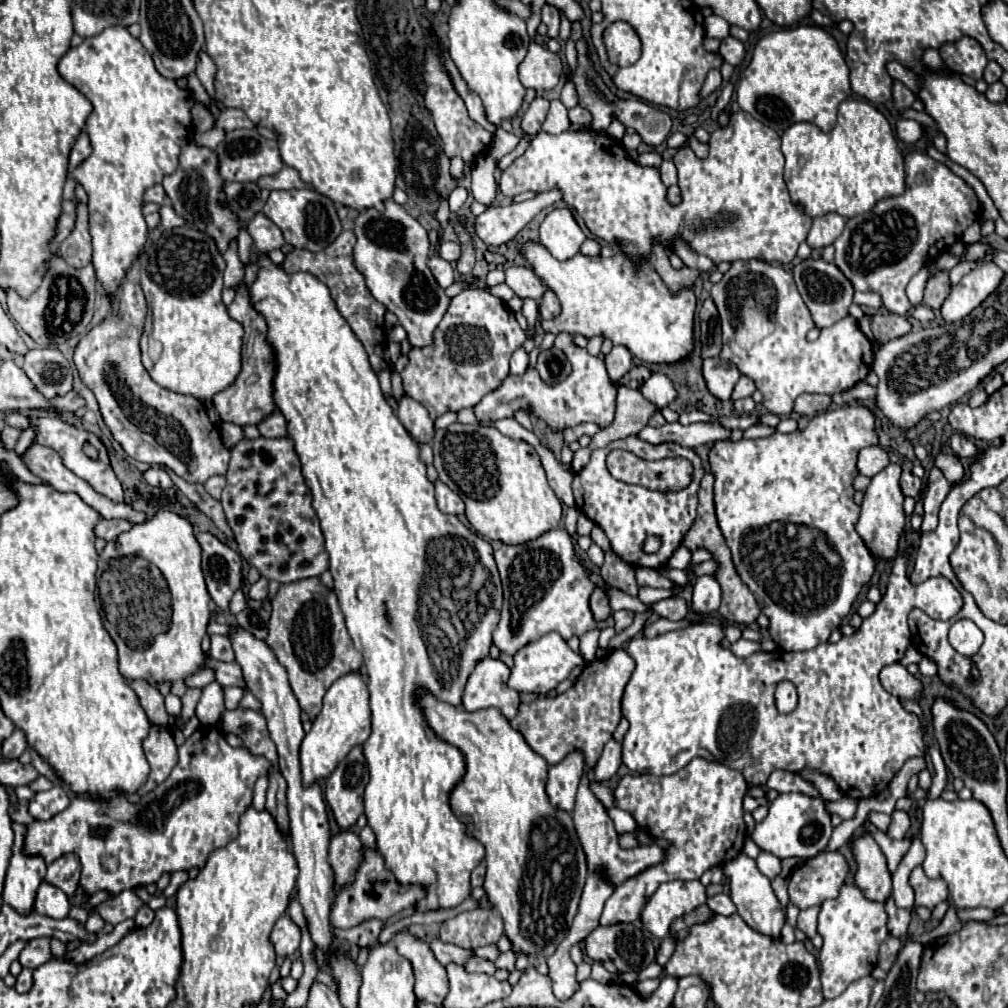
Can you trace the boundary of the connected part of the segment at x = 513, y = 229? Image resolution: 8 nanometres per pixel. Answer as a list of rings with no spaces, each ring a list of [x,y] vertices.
[[[550,190],[526,202],[514,202],[506,208],[490,206],[484,214],[476,216],[476,236],[488,246],[502,246],[510,242],[540,210],[558,204],[562,200],[560,196],[562,194],[558,190]]]

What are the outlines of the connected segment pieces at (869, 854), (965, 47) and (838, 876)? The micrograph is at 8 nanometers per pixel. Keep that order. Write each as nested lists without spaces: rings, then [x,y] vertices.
[[[858,836],[850,840],[850,848],[856,860],[856,886],[864,890],[866,898],[884,902],[892,892],[892,876],[882,850],[872,836]]]
[[[960,38],[954,44],[944,44],[940,48],[940,56],[946,66],[950,66],[954,72],[962,72],[974,80],[982,78],[982,72],[988,64],[988,58],[980,44],[974,38]]]
[[[822,852],[802,862],[790,878],[790,902],[800,908],[820,906],[824,900],[836,898],[848,874],[848,864],[840,852]]]

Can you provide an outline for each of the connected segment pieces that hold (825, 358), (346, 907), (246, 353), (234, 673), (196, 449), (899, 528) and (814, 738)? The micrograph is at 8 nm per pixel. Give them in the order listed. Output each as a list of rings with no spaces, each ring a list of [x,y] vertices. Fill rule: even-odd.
[[[762,260],[734,262],[724,278],[714,284],[712,300],[718,306],[722,322],[722,358],[738,366],[738,370],[750,376],[756,388],[762,392],[762,406],[772,414],[788,414],[794,408],[794,400],[800,394],[836,394],[854,388],[872,370],[874,350],[872,342],[862,334],[858,320],[846,316],[830,328],[822,328],[818,340],[810,342],[806,334],[814,328],[810,310],[802,302],[794,278],[788,270],[778,264],[768,264]],[[756,298],[760,306],[766,306],[774,318],[774,332],[764,340],[756,342],[752,348],[742,348],[734,342],[734,326],[730,316],[732,300]]]
[[[362,846],[362,860],[358,864],[358,870],[354,874],[354,880],[346,886],[334,884],[334,902],[330,908],[330,926],[332,928],[354,928],[366,920],[378,918],[388,920],[390,916],[398,914],[404,908],[412,908],[416,900],[424,896],[424,890],[420,886],[400,886],[392,872],[384,868],[384,858],[370,846]]]
[[[246,288],[236,290],[234,302],[228,306],[230,316],[244,326],[244,346],[242,346],[242,370],[236,380],[222,392],[214,396],[214,406],[224,422],[234,422],[238,426],[244,424],[258,424],[266,414],[274,412],[274,398],[272,398],[272,378],[274,378],[274,352],[266,342],[266,322],[264,318],[252,310]]]
[[[208,656],[208,658],[204,660],[202,668],[214,670],[216,682],[218,682],[220,686],[240,686],[240,688],[246,688],[246,686],[244,686],[244,678],[242,678],[242,670],[240,670],[240,666],[238,666],[236,662],[226,664],[226,662],[218,662],[216,658]]]
[[[124,282],[108,316],[80,338],[74,364],[82,382],[94,392],[102,418],[126,454],[140,462],[172,468],[188,482],[204,484],[214,474],[226,474],[230,452],[208,420],[202,402],[158,386],[140,362],[140,336],[146,320],[146,300],[138,284]]]
[[[888,464],[882,472],[872,476],[870,486],[864,492],[862,514],[860,514],[860,522],[856,524],[856,530],[864,538],[866,546],[870,548],[870,552],[876,558],[894,558],[896,556],[898,540],[900,540],[900,536],[904,532],[904,526],[906,526],[906,516],[904,516],[904,510],[902,510],[904,494],[900,490],[898,480],[900,480],[900,466],[898,464]]]
[[[902,554],[896,558],[888,590],[876,604],[874,614],[862,622],[854,636],[842,636],[836,644],[824,642],[806,652],[776,650],[738,658],[728,648],[722,648],[724,628],[720,624],[702,622],[656,638],[634,636],[628,644],[628,654],[634,658],[636,670],[622,696],[622,714],[630,722],[622,744],[622,762],[632,772],[668,776],[684,768],[696,756],[706,760],[708,752],[712,760],[746,774],[750,786],[766,786],[772,770],[786,770],[792,774],[816,770],[830,776],[850,798],[878,796],[908,758],[924,756],[926,752],[918,716],[906,712],[900,700],[888,694],[878,678],[882,666],[902,660],[910,644],[908,612],[912,608],[940,608],[940,616],[954,616],[962,608],[962,596],[952,582],[942,576],[930,578],[918,586],[910,584],[906,576],[906,554]],[[780,680],[800,684],[798,706],[790,714],[778,714],[774,706],[774,688]]]

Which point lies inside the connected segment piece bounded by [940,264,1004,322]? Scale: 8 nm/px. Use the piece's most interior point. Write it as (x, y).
(974, 288)

